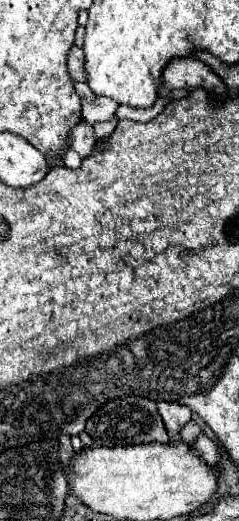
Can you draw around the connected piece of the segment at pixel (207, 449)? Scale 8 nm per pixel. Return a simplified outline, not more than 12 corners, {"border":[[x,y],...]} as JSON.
{"border":[[200,434],[190,450],[208,466],[218,462],[218,446]]}

